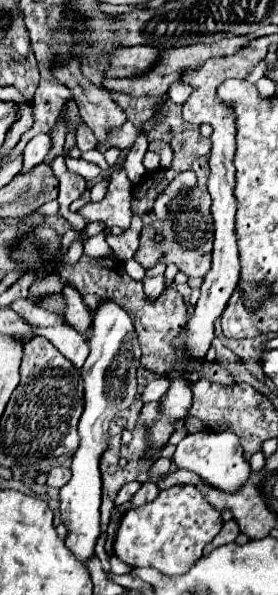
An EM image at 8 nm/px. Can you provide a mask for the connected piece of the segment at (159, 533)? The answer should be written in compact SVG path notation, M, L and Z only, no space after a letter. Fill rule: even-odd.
M176 485L162 491L152 503L124 515L114 541L114 553L130 567L154 567L166 575L182 575L202 557L204 547L220 529L220 511L212 509L194 485Z

